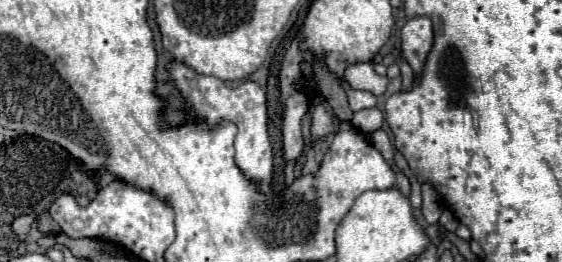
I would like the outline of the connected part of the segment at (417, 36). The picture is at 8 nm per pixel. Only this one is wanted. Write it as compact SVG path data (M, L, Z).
M413 17L405 23L401 31L403 57L411 65L415 79L421 79L427 55L433 47L433 39L435 39L435 33L429 17Z

